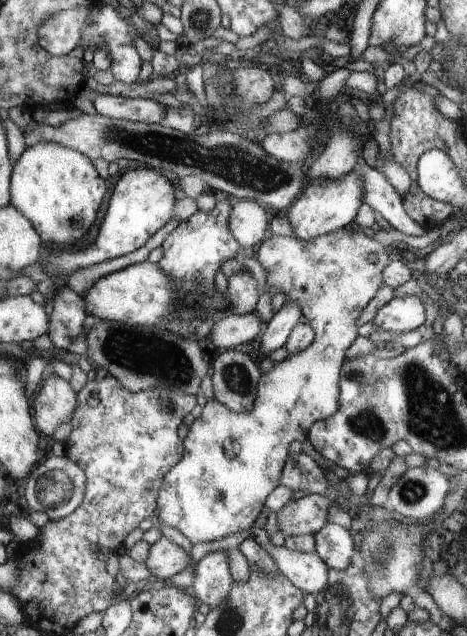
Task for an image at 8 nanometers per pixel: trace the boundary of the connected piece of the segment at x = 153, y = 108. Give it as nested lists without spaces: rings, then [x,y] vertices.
[[[98,93],[91,102],[91,110],[104,117],[147,124],[163,124],[168,105],[152,98],[128,98],[110,93]]]

